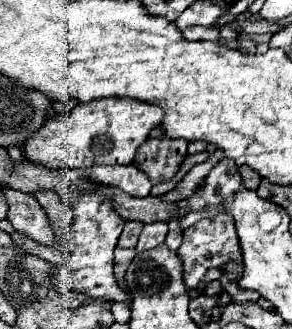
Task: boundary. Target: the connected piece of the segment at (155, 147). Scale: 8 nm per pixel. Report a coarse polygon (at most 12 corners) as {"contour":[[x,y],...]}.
{"contour":[[148,138],[134,166],[152,184],[172,180],[188,156],[186,140]]}

